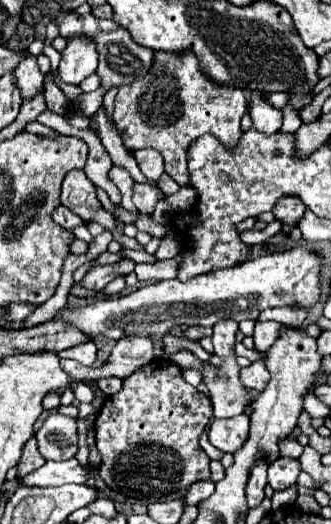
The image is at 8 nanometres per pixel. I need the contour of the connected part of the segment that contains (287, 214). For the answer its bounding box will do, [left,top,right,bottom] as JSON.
[272,196,306,234]

